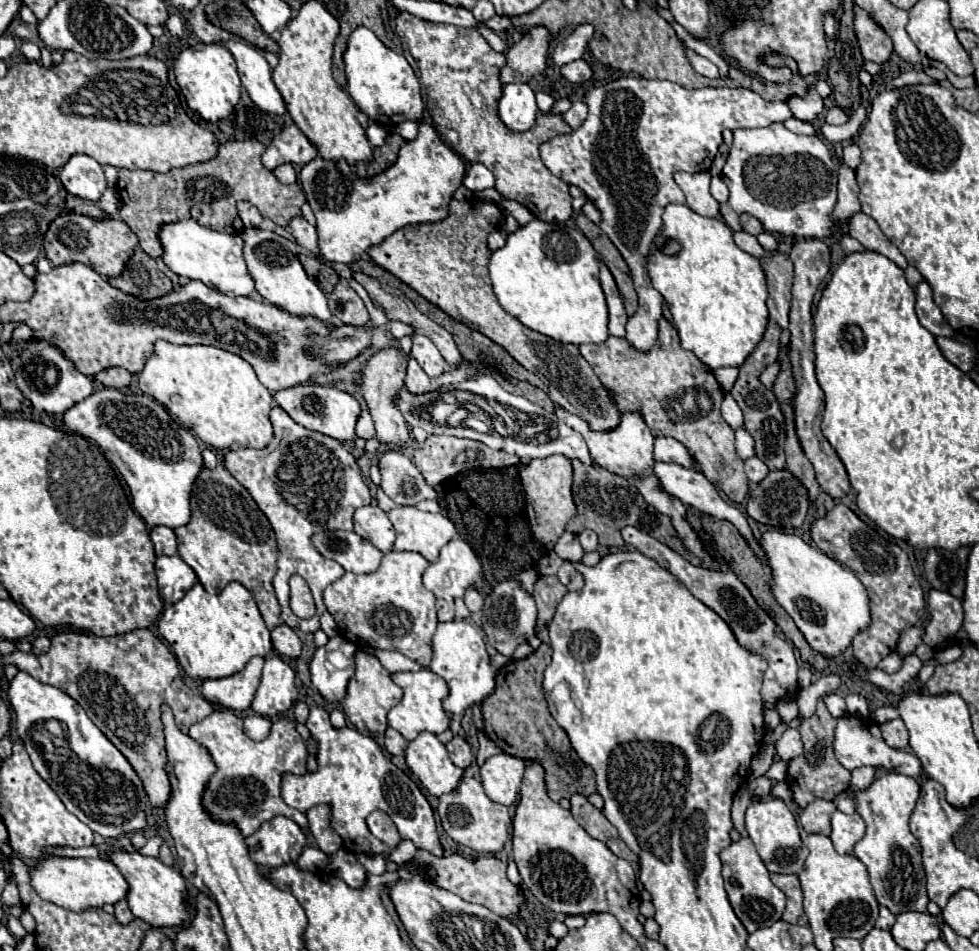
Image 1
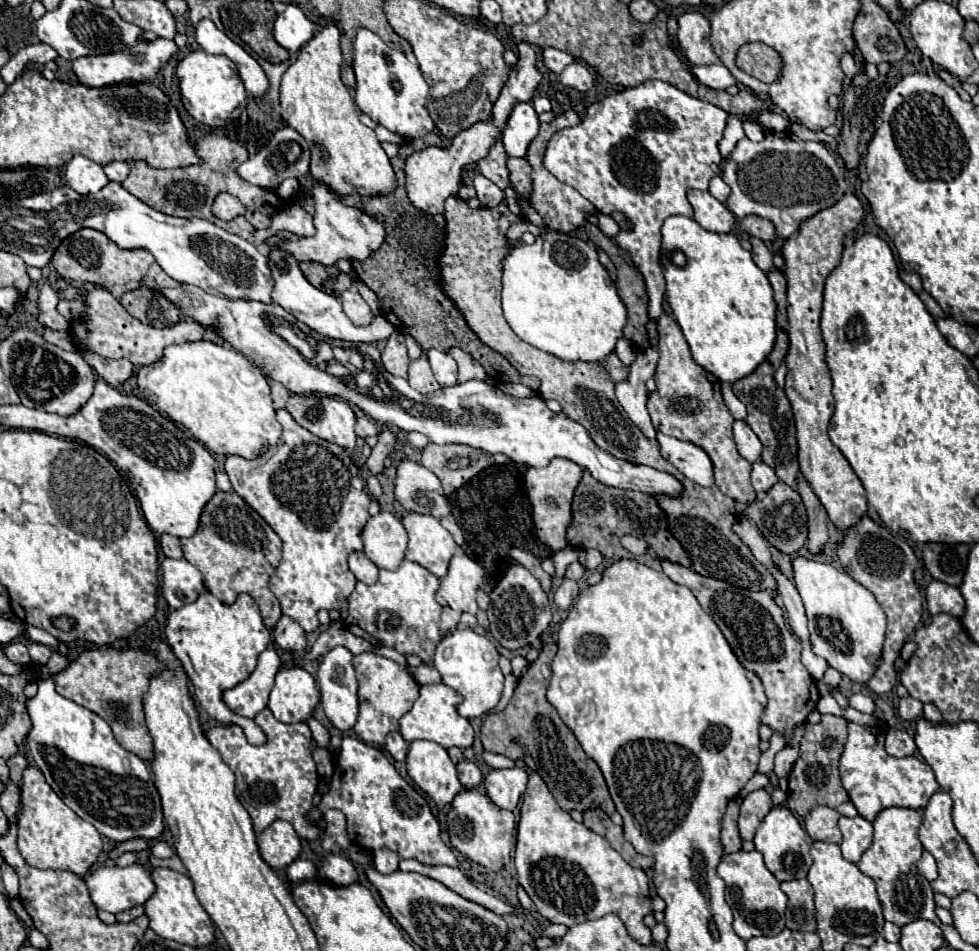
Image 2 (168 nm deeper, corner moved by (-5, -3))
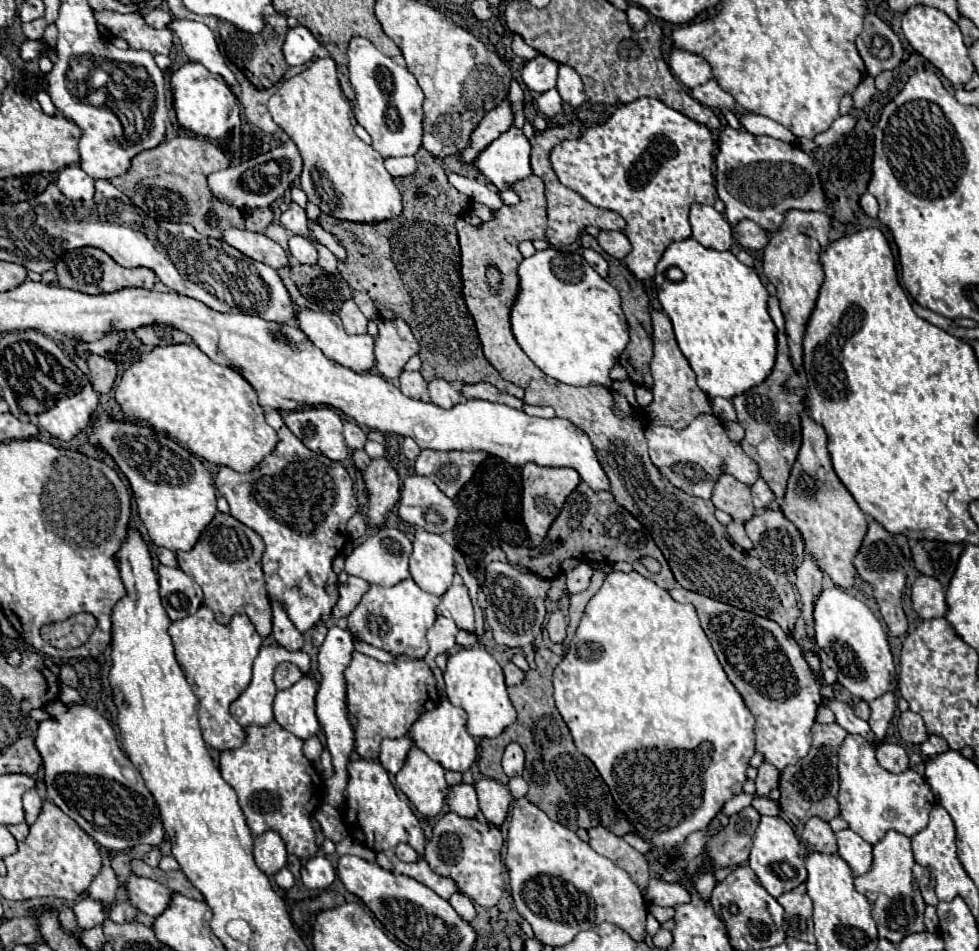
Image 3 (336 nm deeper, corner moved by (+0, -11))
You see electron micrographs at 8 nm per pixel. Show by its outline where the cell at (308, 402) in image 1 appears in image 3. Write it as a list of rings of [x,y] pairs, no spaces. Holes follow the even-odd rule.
[[[313,407],[303,411],[289,411],[283,415],[291,433],[313,453],[321,453],[331,461],[347,459],[347,445],[343,439],[343,423],[337,411],[329,407]]]

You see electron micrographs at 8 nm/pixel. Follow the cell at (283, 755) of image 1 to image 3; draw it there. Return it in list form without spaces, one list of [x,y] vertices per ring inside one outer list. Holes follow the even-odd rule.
[[[277,721],[267,727],[245,727],[247,739],[239,749],[221,753],[221,775],[235,789],[239,805],[253,837],[275,831],[285,841],[287,853],[309,859],[317,853],[315,827],[311,823],[315,807],[323,799],[323,781],[303,755],[303,741],[285,731]]]

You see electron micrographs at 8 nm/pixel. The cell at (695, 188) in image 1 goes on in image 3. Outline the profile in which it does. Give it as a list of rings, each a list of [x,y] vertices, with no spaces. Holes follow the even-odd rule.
[[[693,203],[689,219],[691,219],[691,229],[693,229],[693,239],[697,239],[703,247],[709,247],[715,251],[731,249],[733,245],[731,225],[711,205]]]

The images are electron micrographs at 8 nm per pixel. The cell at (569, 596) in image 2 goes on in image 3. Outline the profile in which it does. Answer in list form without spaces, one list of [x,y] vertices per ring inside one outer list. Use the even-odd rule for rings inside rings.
[[[555,609],[549,617],[549,623],[547,623],[547,633],[549,633],[549,639],[553,643],[561,643],[565,639],[565,627],[567,627],[567,621],[565,621],[565,615]]]

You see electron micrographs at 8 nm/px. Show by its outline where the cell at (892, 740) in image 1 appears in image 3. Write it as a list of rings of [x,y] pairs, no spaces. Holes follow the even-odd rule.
[[[883,743],[877,747],[877,761],[889,773],[903,773],[909,767],[909,757],[901,745]]]

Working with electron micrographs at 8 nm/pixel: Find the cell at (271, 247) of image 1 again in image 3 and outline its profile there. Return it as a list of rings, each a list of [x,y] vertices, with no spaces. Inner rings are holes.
[[[303,309],[297,313],[297,323],[301,331],[325,353],[327,359],[345,365],[347,369],[353,369],[355,373],[365,373],[371,371],[375,365],[375,355],[373,355],[373,337],[371,335],[347,335],[339,315],[335,313],[317,313],[311,309]]]

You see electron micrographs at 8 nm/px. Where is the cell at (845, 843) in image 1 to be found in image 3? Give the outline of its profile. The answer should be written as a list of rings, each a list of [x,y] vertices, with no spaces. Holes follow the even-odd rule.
[[[843,829],[843,831],[835,833],[835,837],[837,837],[837,845],[839,845],[839,855],[849,863],[853,873],[865,875],[873,863],[871,845],[851,829]]]

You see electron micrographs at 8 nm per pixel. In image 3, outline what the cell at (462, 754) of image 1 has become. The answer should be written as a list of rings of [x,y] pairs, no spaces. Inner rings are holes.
[[[455,785],[449,789],[447,805],[451,811],[455,811],[459,817],[477,817],[479,805],[477,805],[477,793],[473,785]]]

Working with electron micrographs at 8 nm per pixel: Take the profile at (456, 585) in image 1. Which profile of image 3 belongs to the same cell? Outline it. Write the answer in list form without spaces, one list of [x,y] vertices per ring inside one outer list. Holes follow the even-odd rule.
[[[455,575],[451,587],[441,597],[439,611],[445,617],[451,617],[459,629],[465,629],[469,633],[475,631],[475,611],[473,603],[469,599],[469,589],[465,587],[461,575]]]

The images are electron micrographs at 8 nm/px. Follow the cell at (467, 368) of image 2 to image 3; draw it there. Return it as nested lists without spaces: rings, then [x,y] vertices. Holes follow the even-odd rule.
[[[477,383],[477,385],[465,385],[461,389],[463,397],[465,399],[485,399],[485,401],[491,401],[491,403],[503,403],[503,405],[509,405],[513,409],[521,409],[523,411],[523,401],[509,395],[509,393],[501,393],[497,387],[489,385],[489,383]]]

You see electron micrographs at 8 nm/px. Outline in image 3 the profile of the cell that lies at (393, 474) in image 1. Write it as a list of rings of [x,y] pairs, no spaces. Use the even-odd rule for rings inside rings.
[[[411,475],[403,481],[399,517],[413,527],[441,535],[455,529],[459,511],[429,477]]]

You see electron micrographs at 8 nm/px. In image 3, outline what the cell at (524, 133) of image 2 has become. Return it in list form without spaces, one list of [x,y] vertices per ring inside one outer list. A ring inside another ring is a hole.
[[[511,127],[477,155],[473,167],[481,179],[493,183],[499,191],[507,191],[513,183],[533,173],[529,165],[529,149],[531,147],[523,131]]]

